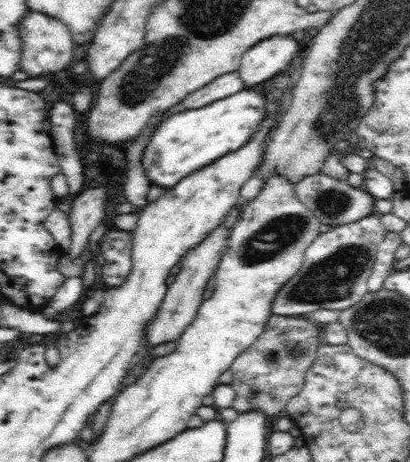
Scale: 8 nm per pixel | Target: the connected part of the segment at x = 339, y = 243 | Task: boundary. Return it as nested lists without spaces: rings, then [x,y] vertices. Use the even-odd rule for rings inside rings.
[[[376,213],[330,231],[322,231],[306,248],[300,271],[276,294],[272,314],[302,317],[318,309],[342,311],[358,304],[368,292],[367,280],[375,262],[377,245],[386,233]]]

